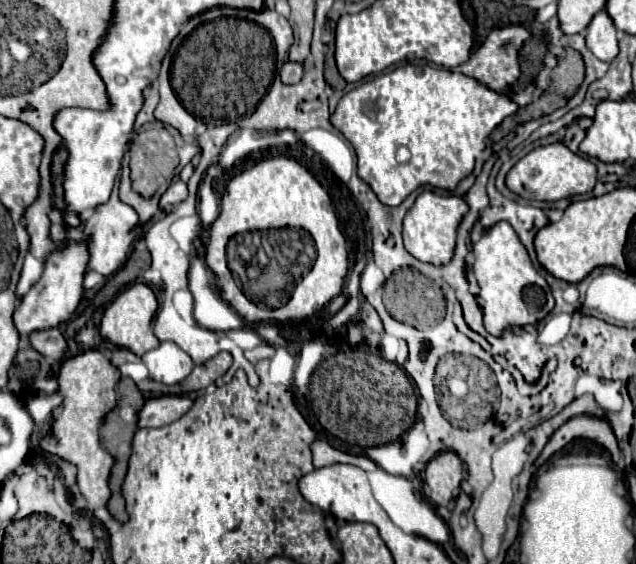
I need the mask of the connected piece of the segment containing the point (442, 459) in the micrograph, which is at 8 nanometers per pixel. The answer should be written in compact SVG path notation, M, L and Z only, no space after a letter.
M451 450L439 452L425 470L427 498L437 506L447 506L453 498L453 492L463 480L463 462Z

